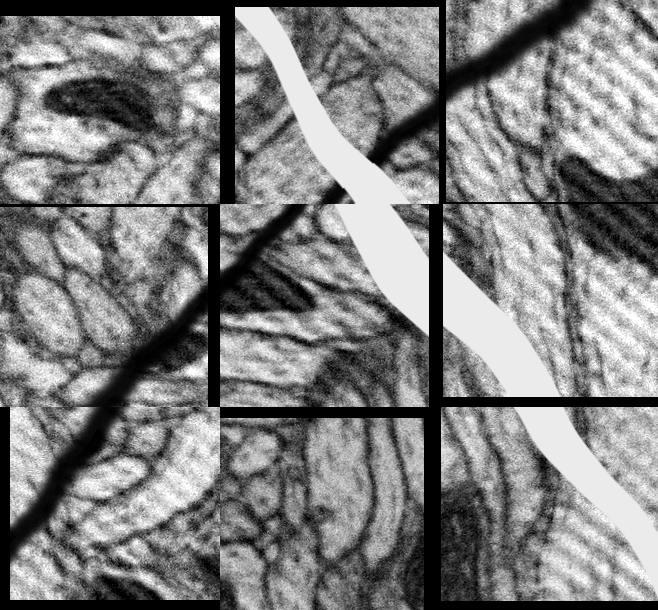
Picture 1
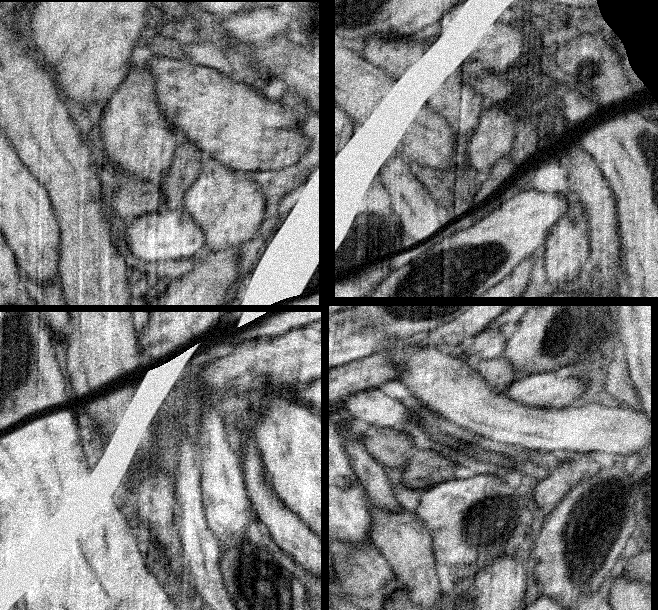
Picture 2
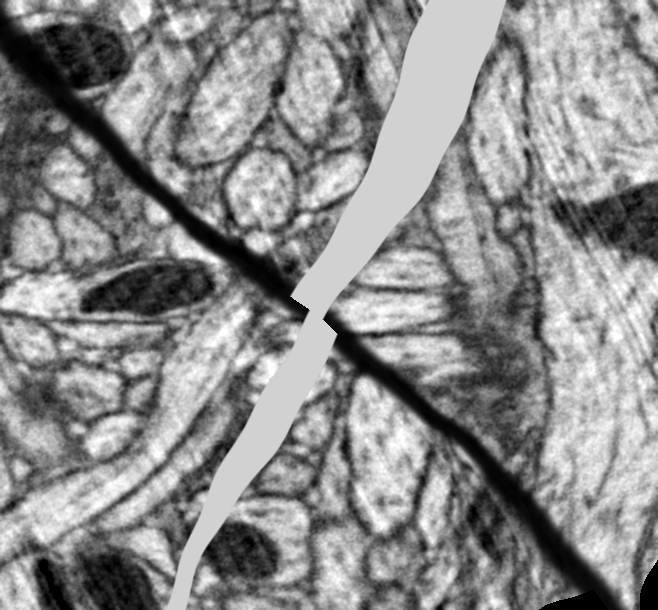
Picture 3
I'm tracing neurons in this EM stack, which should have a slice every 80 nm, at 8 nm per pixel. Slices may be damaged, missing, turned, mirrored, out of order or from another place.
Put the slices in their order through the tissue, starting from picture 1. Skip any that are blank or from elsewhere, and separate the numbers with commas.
1, 2, 3

